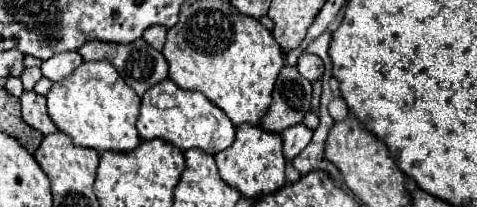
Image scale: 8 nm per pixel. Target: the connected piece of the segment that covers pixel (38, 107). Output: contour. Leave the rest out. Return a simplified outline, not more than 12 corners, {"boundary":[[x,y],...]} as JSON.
{"boundary":[[21,94],[23,120],[43,134],[57,132],[45,96]]}

